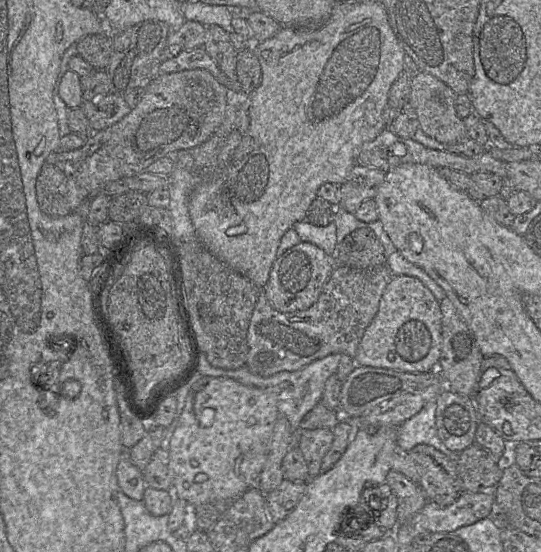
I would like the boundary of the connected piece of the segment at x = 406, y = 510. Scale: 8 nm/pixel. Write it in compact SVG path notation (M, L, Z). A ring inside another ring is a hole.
M391 469L386 476L386 483L397 497L398 524L404 524L429 501L418 483Z

